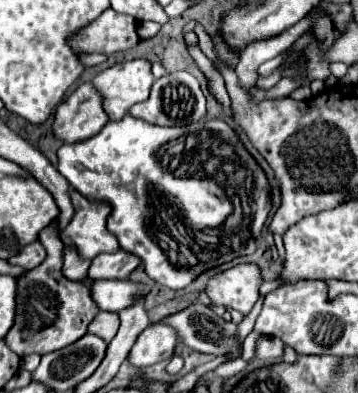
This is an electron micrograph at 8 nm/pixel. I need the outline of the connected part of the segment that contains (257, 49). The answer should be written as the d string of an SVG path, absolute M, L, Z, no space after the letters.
M306 16L294 28L284 30L282 34L274 36L272 40L268 38L266 42L252 42L250 46L244 46L242 52L240 52L240 62L236 66L236 72L238 72L240 82L244 86L254 86L256 80L258 80L256 78L256 68L262 62L266 62L266 60L270 60L270 58L286 52L310 28L310 24L312 24L312 18Z

